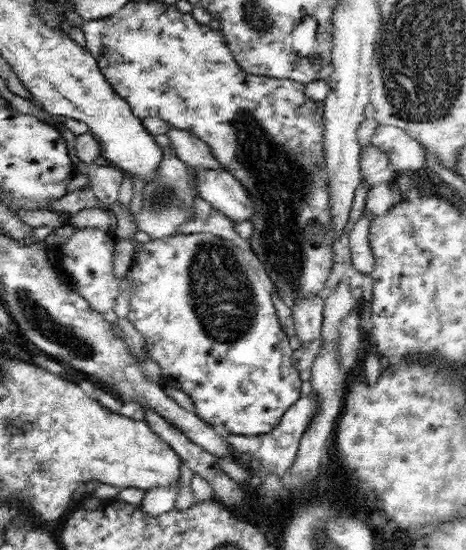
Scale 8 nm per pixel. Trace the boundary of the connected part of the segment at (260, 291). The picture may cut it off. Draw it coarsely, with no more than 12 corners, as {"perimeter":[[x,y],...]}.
{"perimeter":[[142,245],[126,317],[200,419],[250,438],[302,397],[238,246]]}

